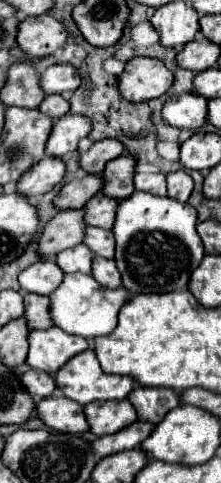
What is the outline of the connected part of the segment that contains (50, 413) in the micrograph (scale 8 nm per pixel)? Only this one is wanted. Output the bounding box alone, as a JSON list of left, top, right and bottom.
[36,396,90,434]

